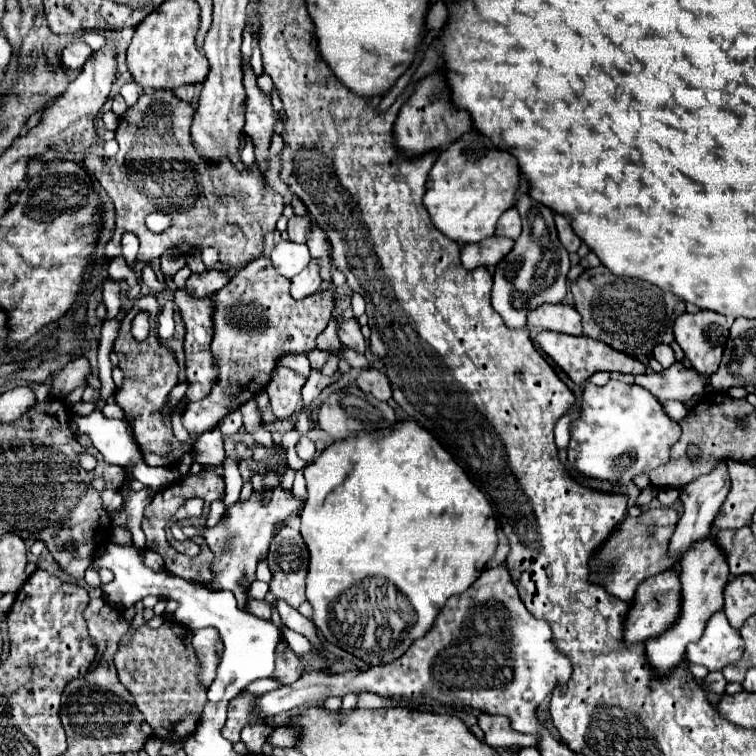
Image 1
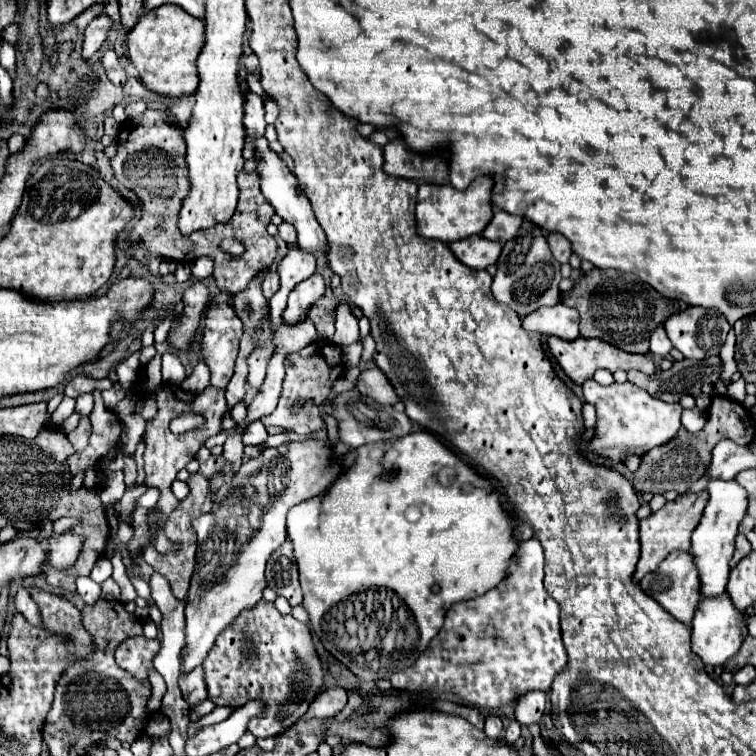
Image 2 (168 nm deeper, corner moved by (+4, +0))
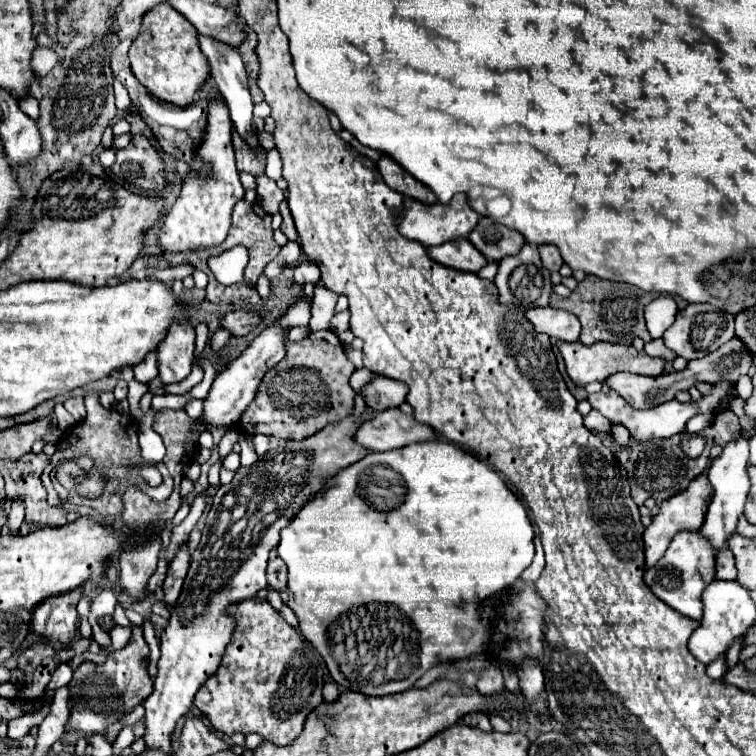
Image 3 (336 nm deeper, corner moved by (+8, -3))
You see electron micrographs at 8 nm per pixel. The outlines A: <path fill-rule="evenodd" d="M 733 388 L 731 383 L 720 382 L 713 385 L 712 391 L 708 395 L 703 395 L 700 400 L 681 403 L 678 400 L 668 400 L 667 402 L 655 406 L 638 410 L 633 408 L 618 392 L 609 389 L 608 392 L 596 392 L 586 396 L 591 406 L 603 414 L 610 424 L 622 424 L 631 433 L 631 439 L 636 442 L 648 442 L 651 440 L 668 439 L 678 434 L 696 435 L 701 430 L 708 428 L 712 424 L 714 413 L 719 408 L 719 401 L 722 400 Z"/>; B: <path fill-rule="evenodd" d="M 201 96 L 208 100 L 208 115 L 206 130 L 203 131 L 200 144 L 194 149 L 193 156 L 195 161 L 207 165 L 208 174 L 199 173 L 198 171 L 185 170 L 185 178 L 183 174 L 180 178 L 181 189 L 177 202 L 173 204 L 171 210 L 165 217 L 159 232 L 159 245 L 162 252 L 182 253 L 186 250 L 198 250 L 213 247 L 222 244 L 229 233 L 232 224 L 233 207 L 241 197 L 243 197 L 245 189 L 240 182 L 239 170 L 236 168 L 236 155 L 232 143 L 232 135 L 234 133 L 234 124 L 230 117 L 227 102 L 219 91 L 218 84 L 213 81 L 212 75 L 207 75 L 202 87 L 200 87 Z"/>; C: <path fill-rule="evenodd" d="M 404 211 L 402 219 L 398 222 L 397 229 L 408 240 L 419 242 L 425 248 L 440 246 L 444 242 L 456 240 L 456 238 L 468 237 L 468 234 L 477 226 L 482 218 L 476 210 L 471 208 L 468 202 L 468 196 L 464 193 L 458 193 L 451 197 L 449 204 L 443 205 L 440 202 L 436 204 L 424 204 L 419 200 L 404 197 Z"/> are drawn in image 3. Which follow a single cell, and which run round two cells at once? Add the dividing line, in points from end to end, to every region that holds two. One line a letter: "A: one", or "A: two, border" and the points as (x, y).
A: two, border (713, 413), (697, 413), (685, 424), (684, 432)
B: one
C: one

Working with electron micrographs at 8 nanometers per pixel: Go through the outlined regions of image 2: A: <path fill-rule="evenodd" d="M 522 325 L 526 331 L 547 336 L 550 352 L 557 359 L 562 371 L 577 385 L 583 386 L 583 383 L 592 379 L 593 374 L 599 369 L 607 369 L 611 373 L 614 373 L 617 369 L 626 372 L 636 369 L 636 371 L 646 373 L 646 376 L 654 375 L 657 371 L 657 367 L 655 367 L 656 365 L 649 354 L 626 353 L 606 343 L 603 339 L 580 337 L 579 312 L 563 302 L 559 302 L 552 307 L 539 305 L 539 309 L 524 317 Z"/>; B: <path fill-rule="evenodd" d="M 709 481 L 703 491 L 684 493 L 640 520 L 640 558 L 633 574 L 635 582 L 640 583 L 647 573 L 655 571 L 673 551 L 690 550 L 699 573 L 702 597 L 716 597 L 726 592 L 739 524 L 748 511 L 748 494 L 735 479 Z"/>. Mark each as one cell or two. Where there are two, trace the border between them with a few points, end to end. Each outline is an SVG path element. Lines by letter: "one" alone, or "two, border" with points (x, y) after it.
A: two, border (579, 336), (571, 340), (554, 335), (547, 337)
B: two, border (707, 488), (709, 496), (690, 536), (690, 549)

